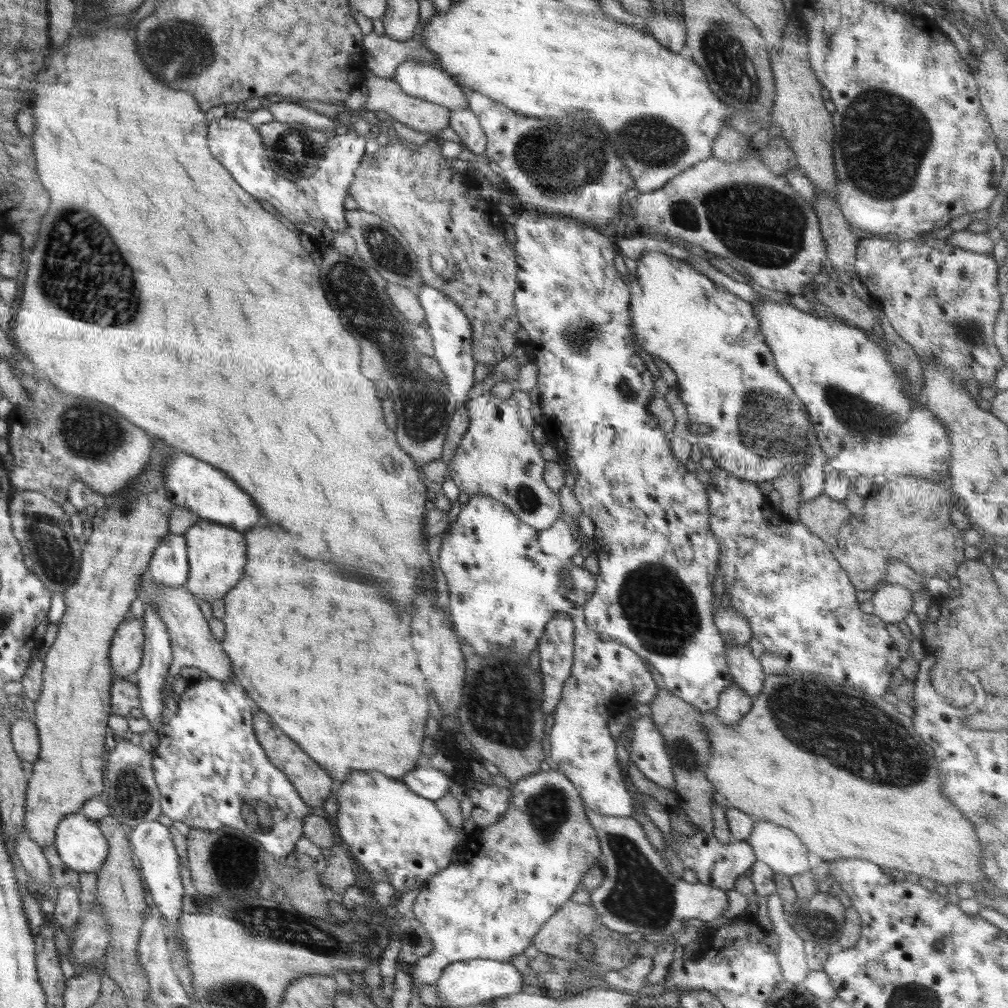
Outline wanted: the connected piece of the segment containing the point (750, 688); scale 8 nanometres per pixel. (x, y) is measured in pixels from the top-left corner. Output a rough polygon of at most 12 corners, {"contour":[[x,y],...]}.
{"contour":[[726,644],[733,682],[751,698],[765,674],[749,644]]}

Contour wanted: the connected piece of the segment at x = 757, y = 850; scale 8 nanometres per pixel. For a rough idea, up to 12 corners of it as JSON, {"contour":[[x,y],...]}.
{"contour":[[755,821],[745,841],[774,873],[811,867],[789,828]]}

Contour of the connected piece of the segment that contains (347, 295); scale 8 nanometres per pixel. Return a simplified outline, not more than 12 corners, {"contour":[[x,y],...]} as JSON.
{"contour":[[320,250],[326,300],[393,396],[398,446],[440,459],[454,395],[358,255]]}

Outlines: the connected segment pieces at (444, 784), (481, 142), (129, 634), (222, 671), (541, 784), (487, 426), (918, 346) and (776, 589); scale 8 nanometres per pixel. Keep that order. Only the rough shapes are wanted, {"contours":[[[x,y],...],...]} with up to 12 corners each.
{"contours":[[[413,768],[400,780],[422,798],[447,794],[455,774]],[[469,109],[450,112],[448,126],[468,150],[483,155],[487,138]],[[145,619],[117,628],[114,678],[125,679],[144,660]],[[142,575],[140,600],[167,626],[173,660],[165,701],[183,668],[229,682],[231,662],[196,597]],[[565,774],[517,780],[498,822],[416,896],[449,964],[509,961],[601,860]],[[469,399],[449,477],[536,530],[561,500],[518,408]],[[860,238],[855,274],[920,362],[992,381],[998,263]],[[755,482],[706,484],[731,607],[799,673],[883,697],[902,654]]]}

